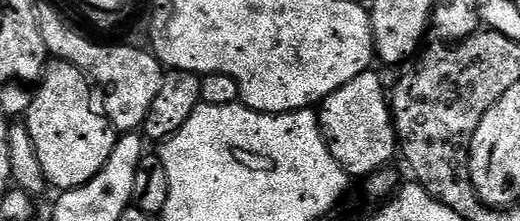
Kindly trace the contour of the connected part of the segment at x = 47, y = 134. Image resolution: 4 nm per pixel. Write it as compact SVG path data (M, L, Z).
M49 60L26 114L26 124L38 151L38 163L42 163L42 171L49 186L56 188L57 185L57 190L60 191L77 189L79 185L94 179L94 175L98 175L98 171L106 167L106 159L110 159L110 151L114 151L118 140L117 130L113 129L111 121L98 109L96 113L95 107L92 106L91 88L93 89L93 86L89 78L81 69L65 61Z

